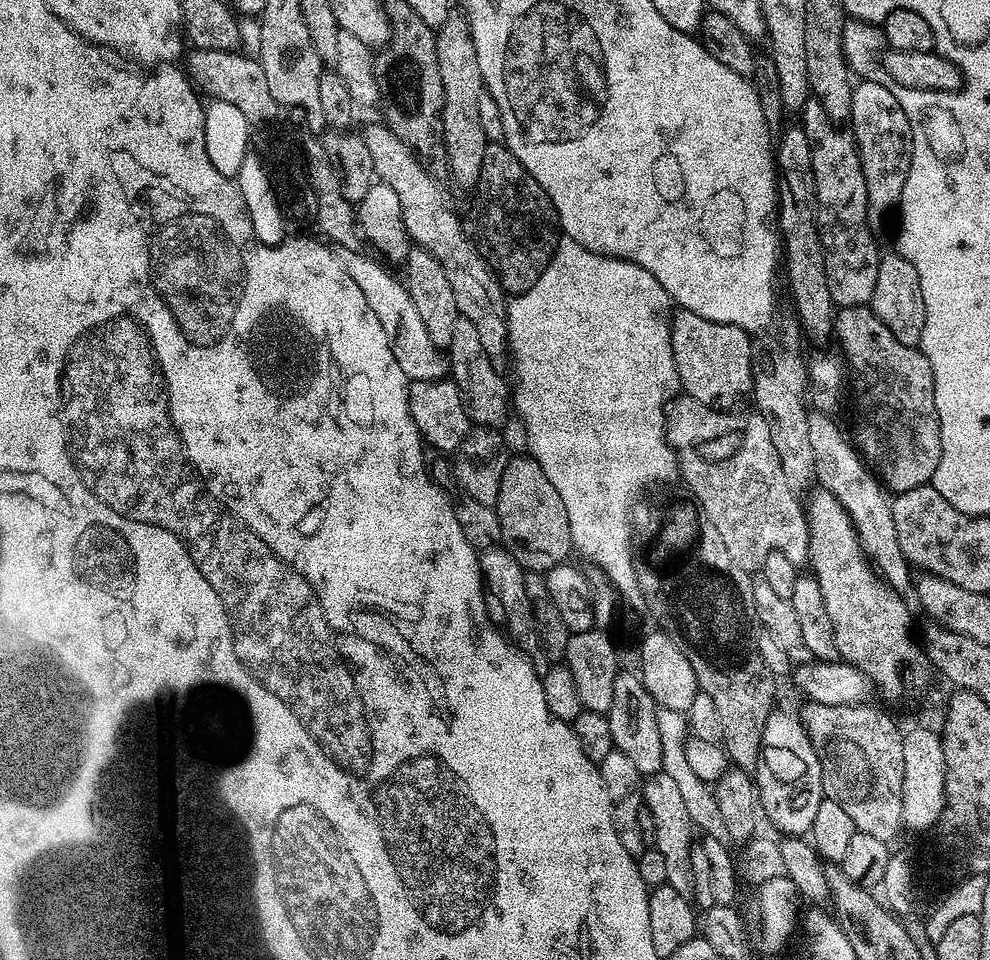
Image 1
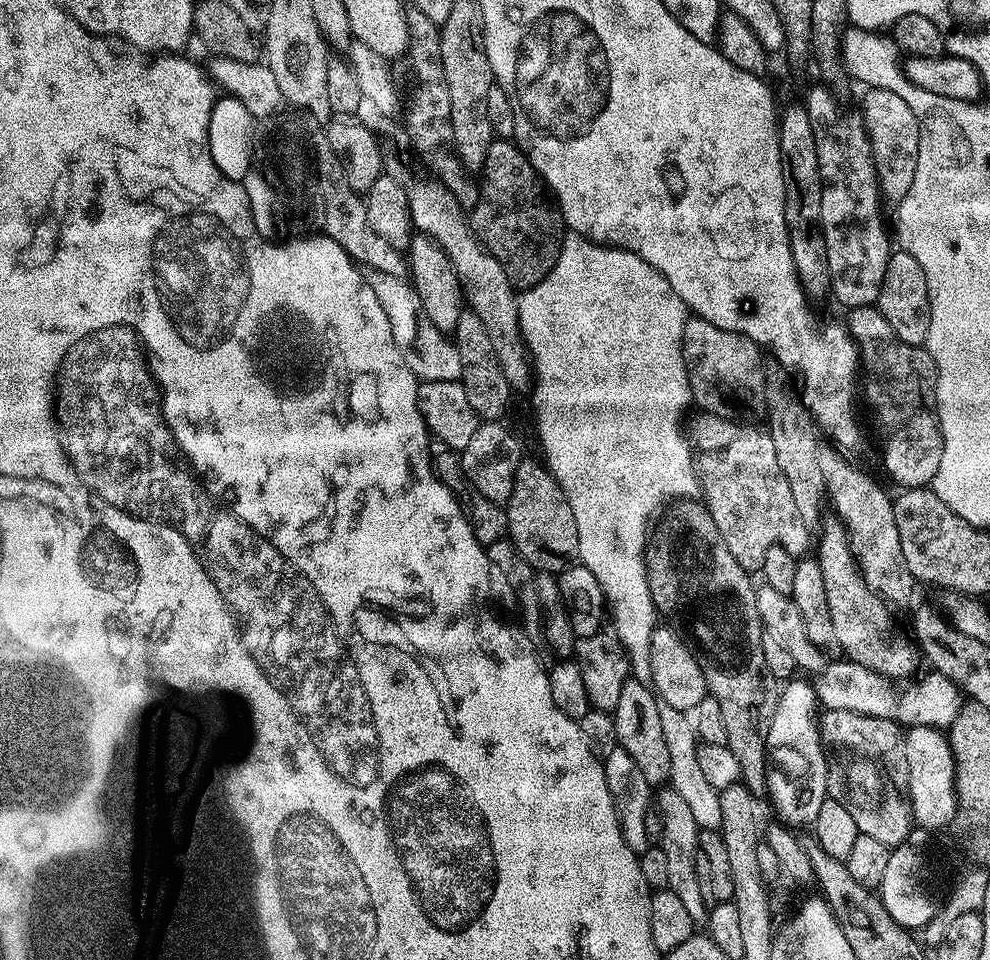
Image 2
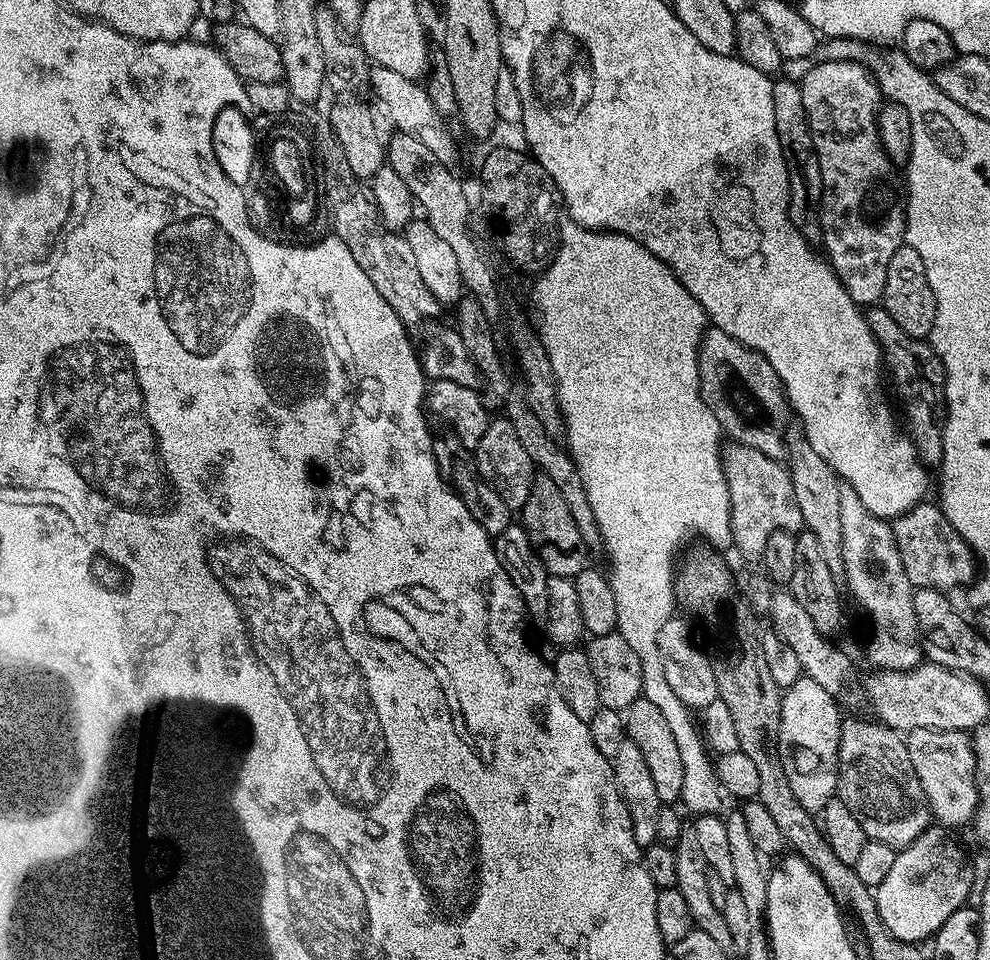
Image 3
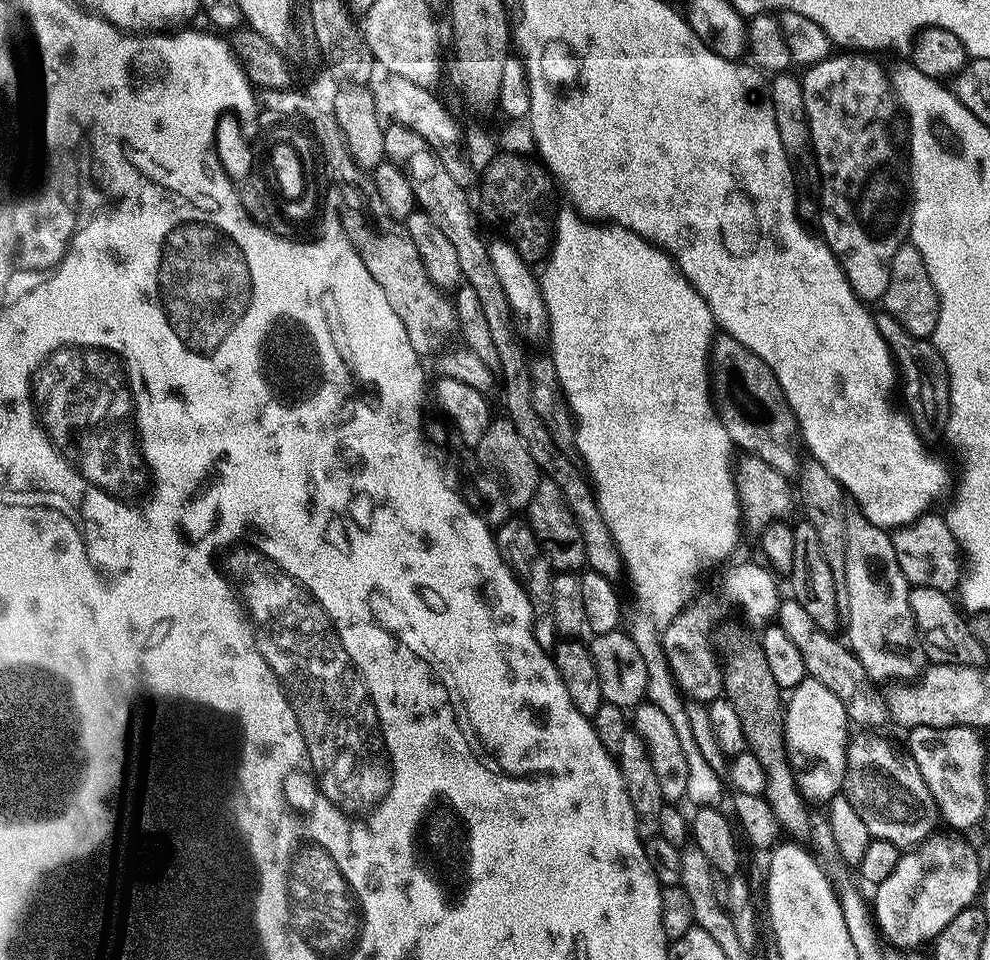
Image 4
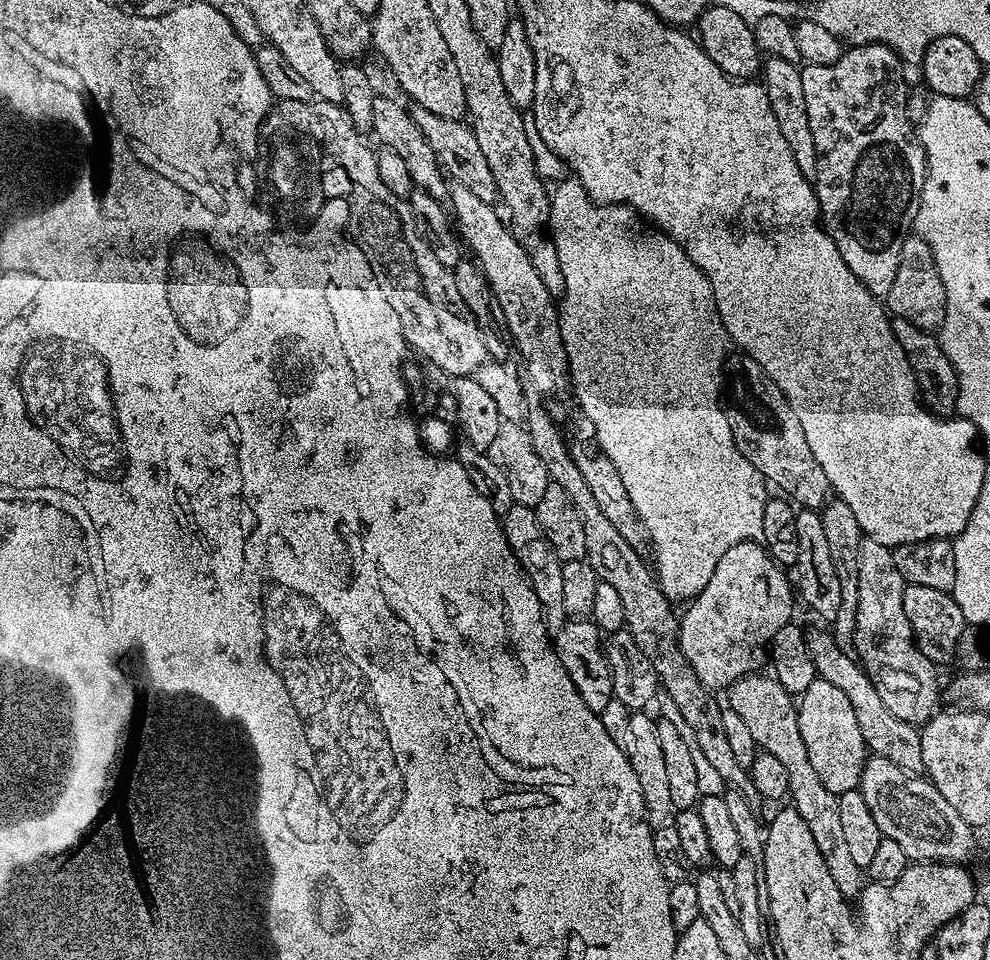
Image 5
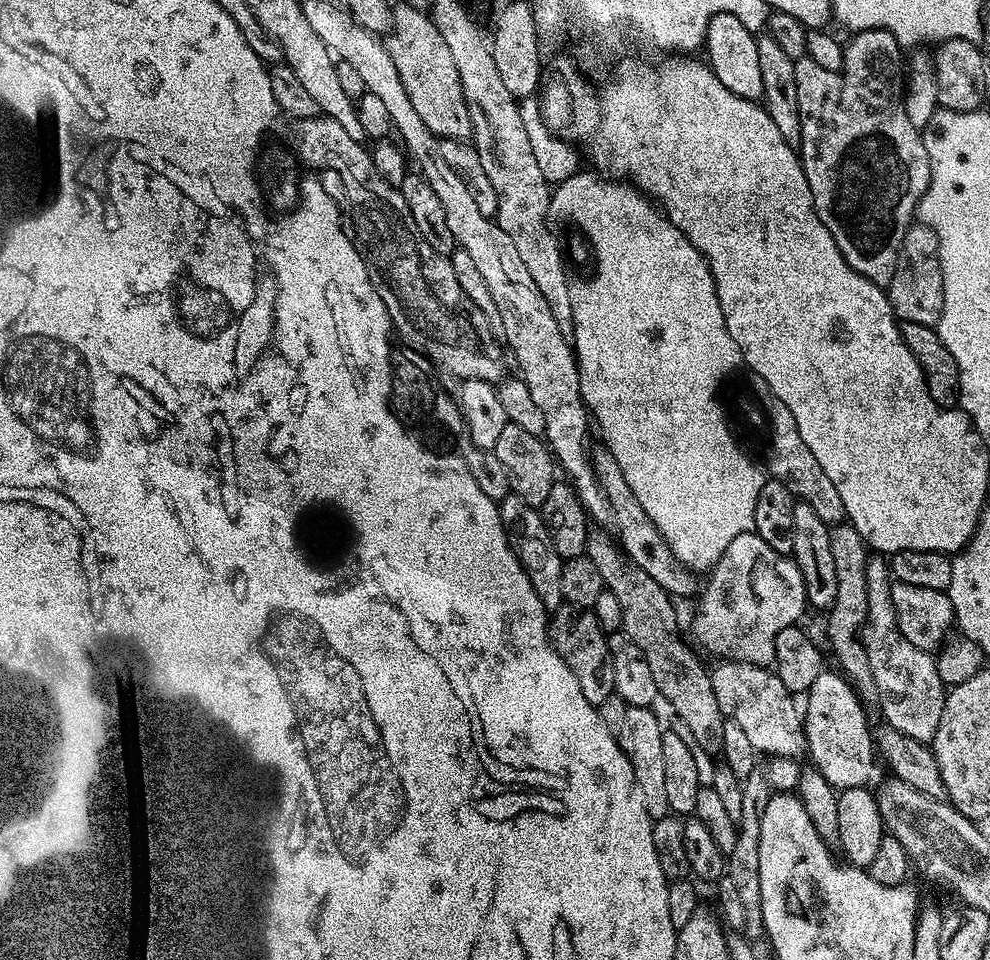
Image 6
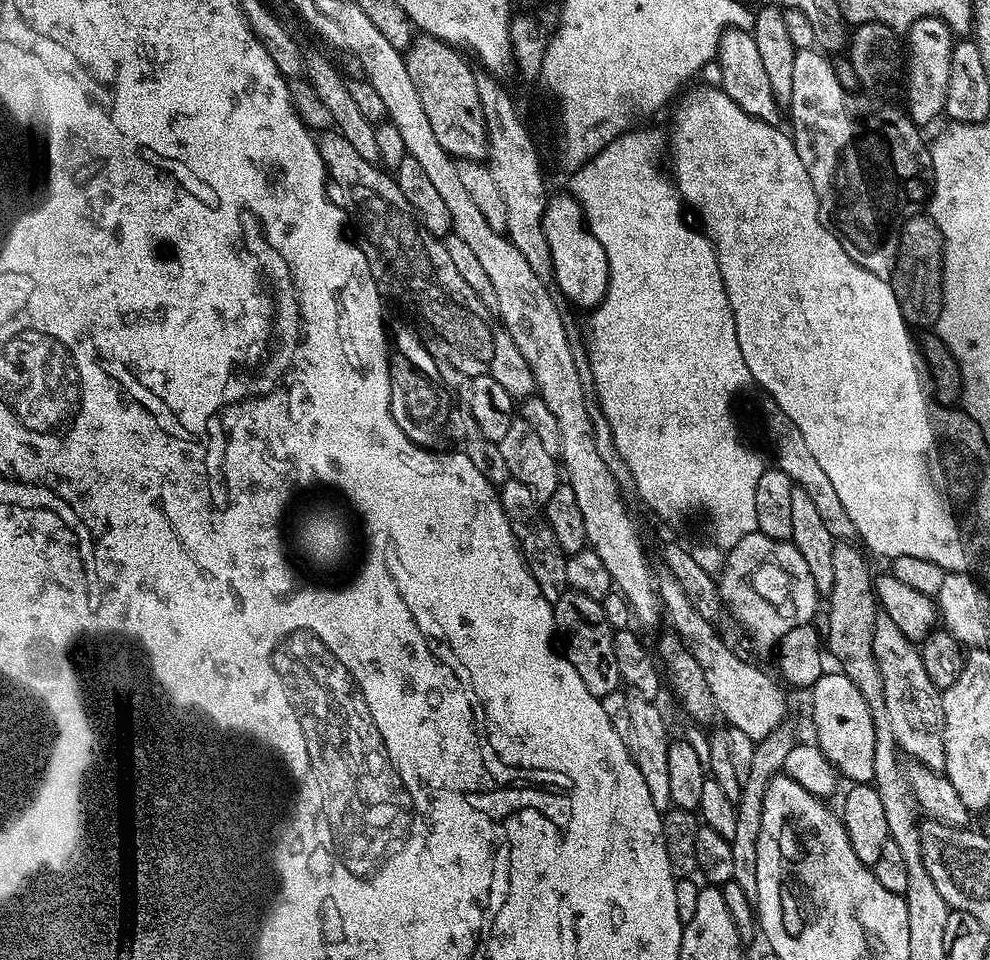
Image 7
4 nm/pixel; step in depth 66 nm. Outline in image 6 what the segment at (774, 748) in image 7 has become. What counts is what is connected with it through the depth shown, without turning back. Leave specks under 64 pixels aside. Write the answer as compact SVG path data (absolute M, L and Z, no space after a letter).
M758 766L742 781L742 814L738 824L738 842L734 842L734 850L726 854L726 875L732 879L738 890L746 917L743 935L753 942L763 941L766 936L762 918L762 878L758 878L758 838L764 831L760 813L766 810L769 795L765 769Z

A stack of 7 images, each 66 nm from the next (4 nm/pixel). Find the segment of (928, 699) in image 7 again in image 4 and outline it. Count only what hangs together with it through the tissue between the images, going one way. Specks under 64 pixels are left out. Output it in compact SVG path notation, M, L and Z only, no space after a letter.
M867 522L849 523L846 530L846 643L851 648L858 662L862 662L862 670L873 682L880 680L900 680L912 682L924 672L926 661L920 639L916 633L914 614L910 610L910 585L906 574L902 574L902 566L898 566L898 558L894 558L894 546L891 535L885 529Z

